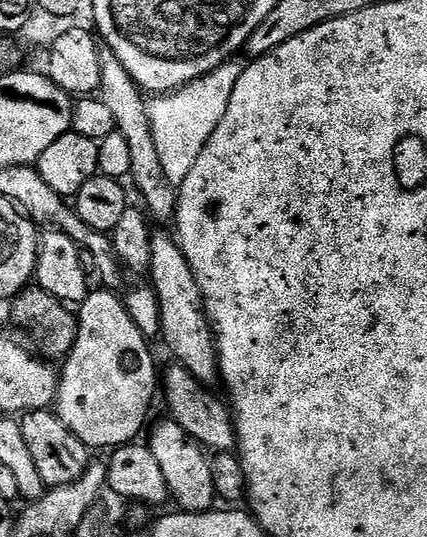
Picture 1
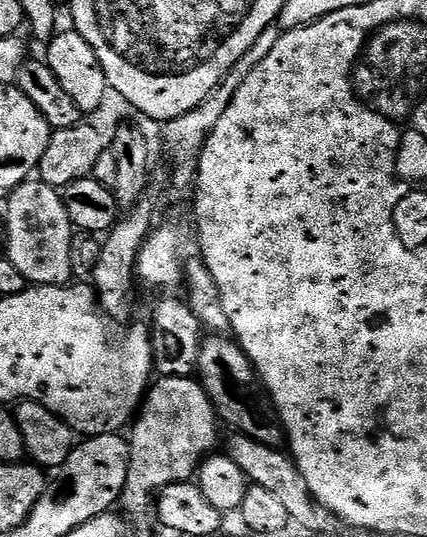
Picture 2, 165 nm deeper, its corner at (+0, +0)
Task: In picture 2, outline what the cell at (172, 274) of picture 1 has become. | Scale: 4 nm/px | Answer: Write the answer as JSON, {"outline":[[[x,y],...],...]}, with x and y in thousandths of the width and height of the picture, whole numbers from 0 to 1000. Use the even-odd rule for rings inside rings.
{"outline":[[[487,622],[475,628],[468,644],[468,665],[459,676],[459,693],[468,717],[482,726],[482,734],[492,741],[492,749],[506,760],[508,777],[527,791],[534,790],[560,810],[583,812],[595,816],[595,823],[614,823],[616,827],[635,827],[639,831],[656,831],[667,825],[670,814],[665,810],[665,795],[656,784],[656,773],[646,769],[646,758],[637,752],[637,743],[628,739],[628,730],[616,719],[602,719],[604,702],[600,698],[600,685],[585,674],[585,667],[553,639],[541,624],[508,626]],[[600,721],[590,730],[590,752],[581,747],[581,723]]]}

